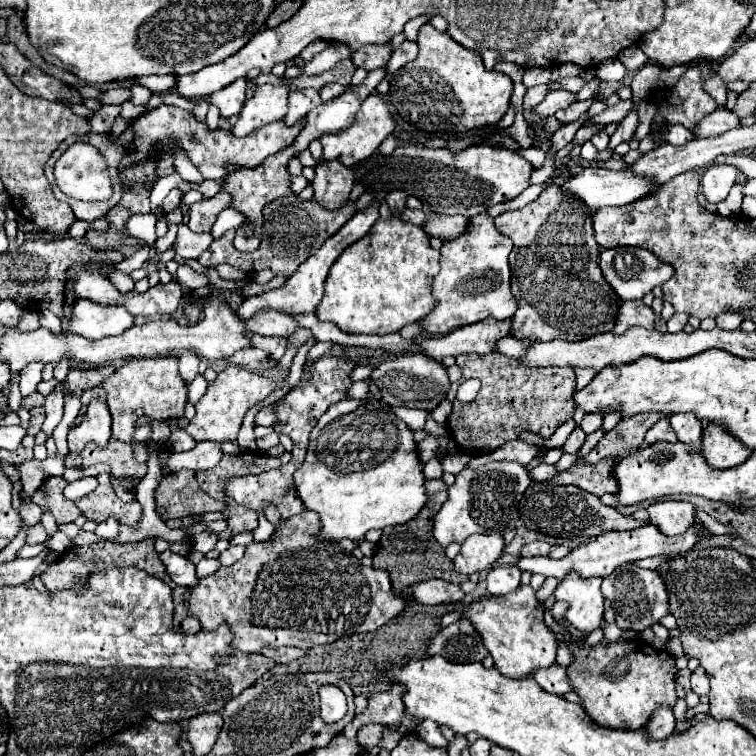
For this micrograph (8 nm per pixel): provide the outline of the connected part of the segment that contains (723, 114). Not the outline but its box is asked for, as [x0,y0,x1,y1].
[694,107,740,137]

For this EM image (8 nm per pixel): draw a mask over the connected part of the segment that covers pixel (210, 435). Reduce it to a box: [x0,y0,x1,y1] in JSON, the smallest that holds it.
[186,365,280,441]

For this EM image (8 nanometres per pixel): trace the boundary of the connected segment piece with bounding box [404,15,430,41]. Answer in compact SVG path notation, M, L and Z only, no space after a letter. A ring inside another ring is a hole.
M430 15L414 17L412 21L408 21L408 23L406 23L406 27L404 27L406 39L410 39L410 41L416 41L416 37L418 37L418 29L420 29L424 23L428 23L428 21L430 21Z

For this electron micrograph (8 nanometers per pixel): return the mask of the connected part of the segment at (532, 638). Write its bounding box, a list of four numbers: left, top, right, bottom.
[444,585,556,677]

